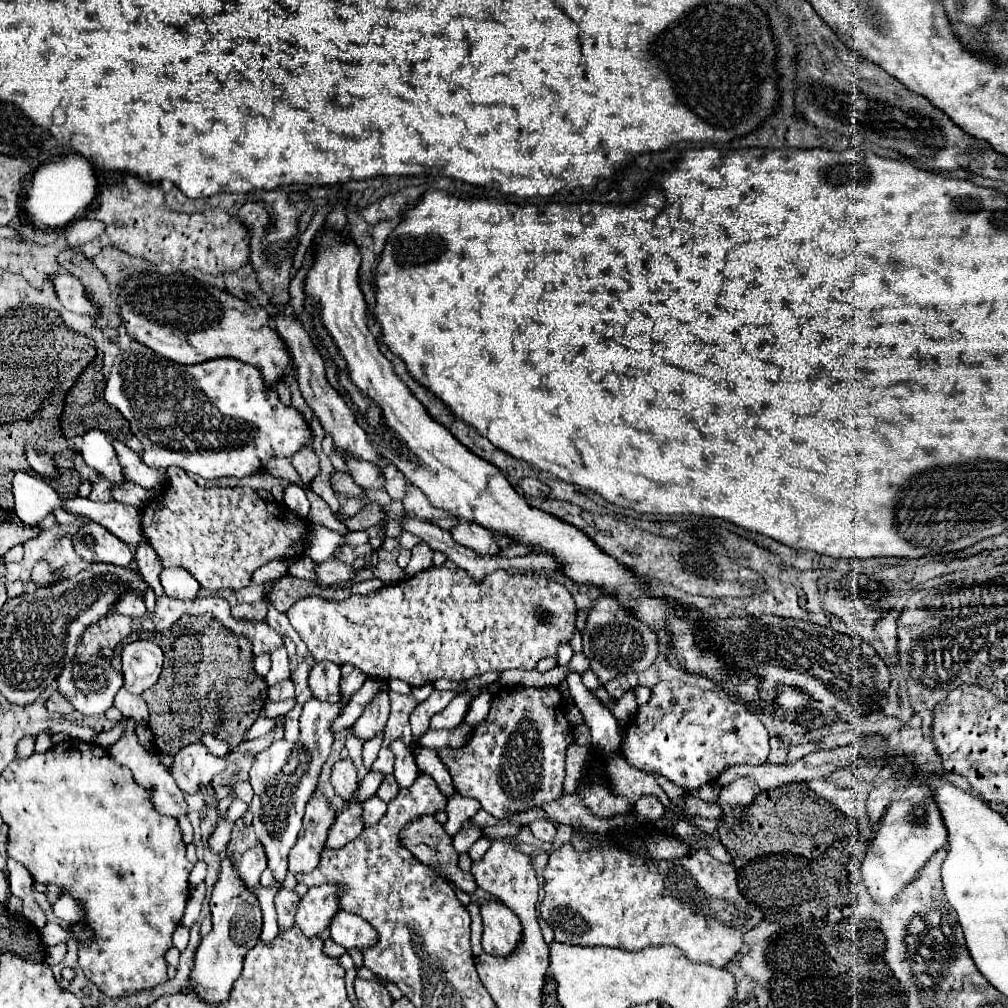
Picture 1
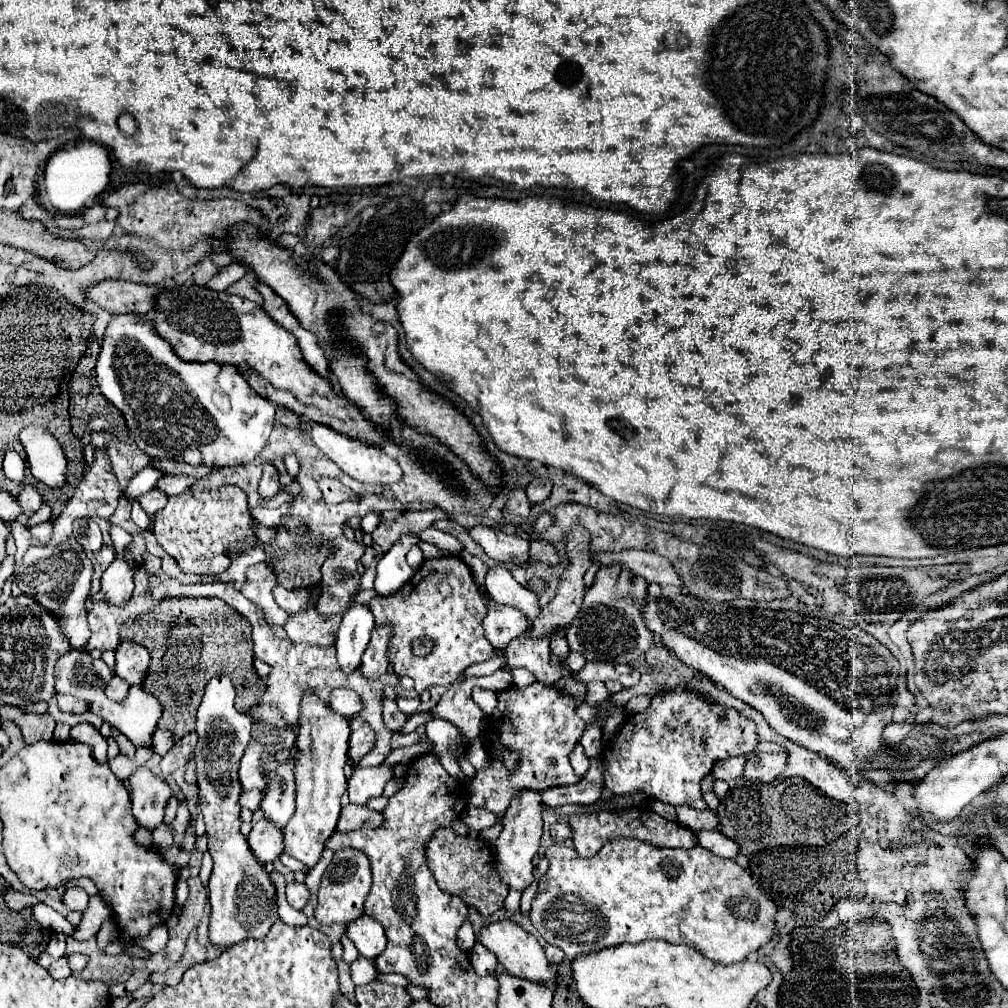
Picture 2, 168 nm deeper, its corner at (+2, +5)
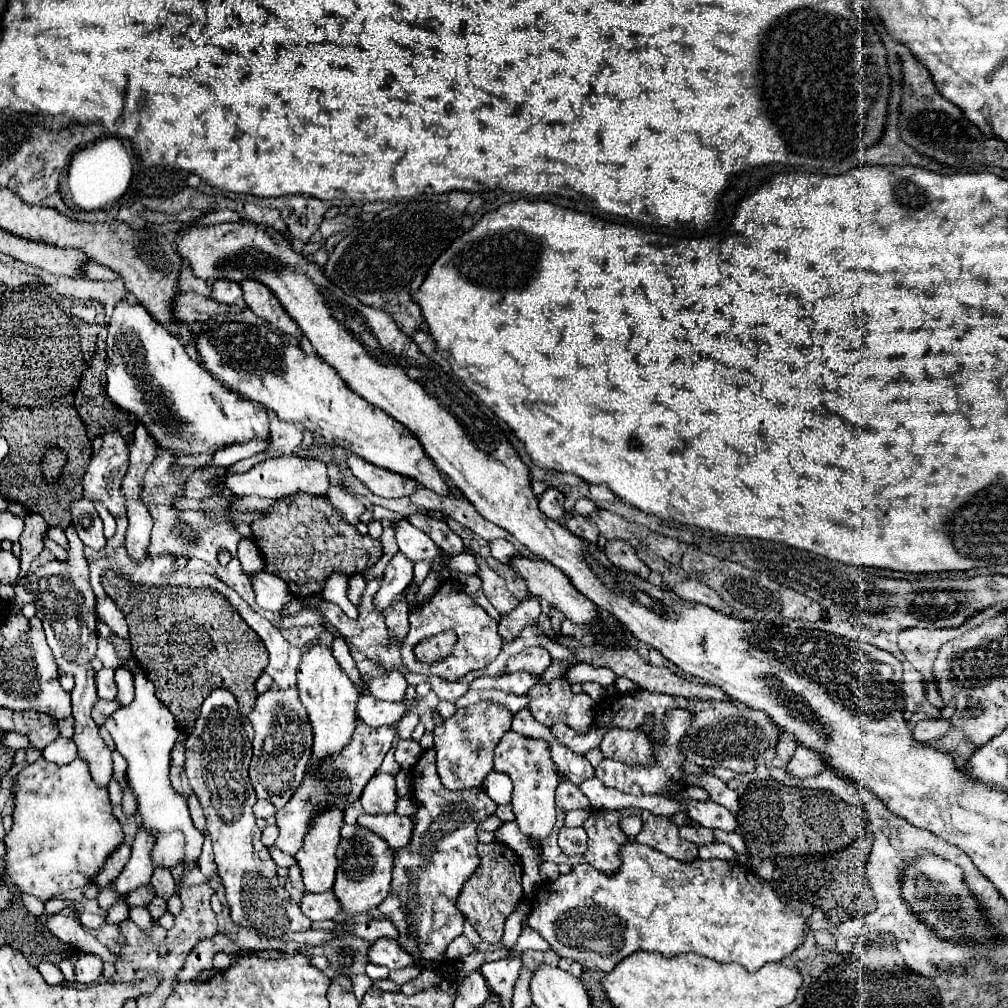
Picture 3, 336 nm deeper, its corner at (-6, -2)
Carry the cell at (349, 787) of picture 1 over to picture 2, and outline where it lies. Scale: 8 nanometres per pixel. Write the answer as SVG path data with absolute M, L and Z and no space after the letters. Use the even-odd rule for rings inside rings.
M354 767L348 779L348 797L354 805L366 805L370 797L378 797L384 791L384 785L392 779L390 767Z

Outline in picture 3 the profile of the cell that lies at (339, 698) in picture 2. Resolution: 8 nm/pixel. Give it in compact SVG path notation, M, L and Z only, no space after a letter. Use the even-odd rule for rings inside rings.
M360 696L356 710L368 726L394 726L406 714L402 702L382 702L372 696Z

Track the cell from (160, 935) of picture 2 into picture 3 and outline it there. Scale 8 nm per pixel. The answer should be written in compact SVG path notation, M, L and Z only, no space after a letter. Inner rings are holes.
M134 906L134 908L130 908L130 918L142 928L142 930L150 930L152 928L152 916L150 916L150 912L148 912L148 908L140 908L140 906Z

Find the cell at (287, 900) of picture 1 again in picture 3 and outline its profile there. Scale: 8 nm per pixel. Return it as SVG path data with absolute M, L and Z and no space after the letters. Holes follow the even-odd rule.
M332 890L324 894L304 892L300 908L310 920L334 920L342 912L340 902L336 900L336 894Z

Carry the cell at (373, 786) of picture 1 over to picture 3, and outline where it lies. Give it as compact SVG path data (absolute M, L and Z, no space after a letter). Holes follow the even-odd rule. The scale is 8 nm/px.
M478 702L460 708L444 724L436 726L436 767L442 784L449 790L466 790L482 786L484 778L494 770L494 750L504 732L512 726L512 712L502 704Z

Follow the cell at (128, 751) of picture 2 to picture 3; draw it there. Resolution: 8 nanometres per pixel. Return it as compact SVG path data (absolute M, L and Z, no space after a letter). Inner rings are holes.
M125 777L127 788L124 791L124 796L122 799L122 810L125 816L134 815L137 811L137 802L134 793L129 787L128 779Z

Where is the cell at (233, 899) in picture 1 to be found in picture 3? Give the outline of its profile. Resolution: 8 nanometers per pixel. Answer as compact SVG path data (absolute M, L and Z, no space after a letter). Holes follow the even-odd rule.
M218 688L204 700L194 730L186 736L184 772L204 808L206 830L214 846L214 860L226 888L232 920L242 928L278 938L286 932L310 930L312 920L304 916L300 906L278 884L276 864L270 858L270 850L260 842L262 830L256 826L252 814L252 804L256 804L258 798L248 778L252 740L254 730L248 718L238 710L236 698L228 690Z

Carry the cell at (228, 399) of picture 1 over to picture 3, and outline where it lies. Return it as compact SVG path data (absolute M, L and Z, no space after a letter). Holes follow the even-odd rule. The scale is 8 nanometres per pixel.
M118 302L108 324L108 396L136 414L156 444L184 454L200 454L228 444L242 444L256 436L270 436L262 406L240 400L240 394L220 384L194 362L182 342L158 324L142 304Z

